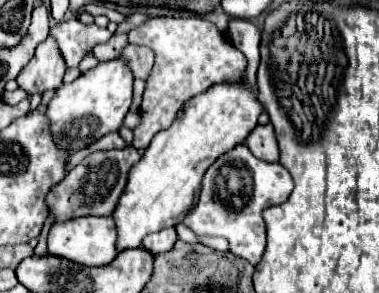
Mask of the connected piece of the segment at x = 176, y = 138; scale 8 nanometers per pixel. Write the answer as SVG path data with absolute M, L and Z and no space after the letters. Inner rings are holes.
M245 77L235 83L217 83L189 99L189 103L177 113L173 125L153 137L139 163L129 171L125 193L113 213L119 233L117 251L141 247L145 235L183 221L183 215L195 201L195 193L201 187L201 177L207 167L213 165L217 157L243 143L249 131L257 125L261 113L263 105L257 99L257 87L249 87Z

